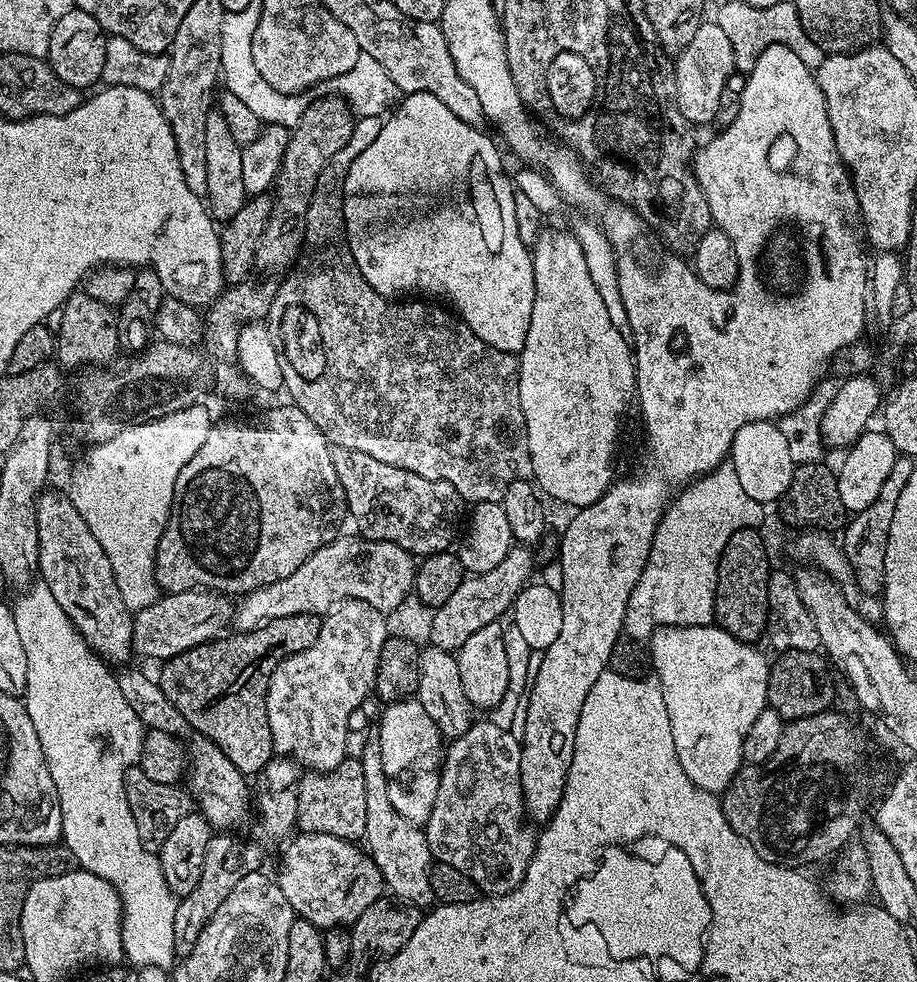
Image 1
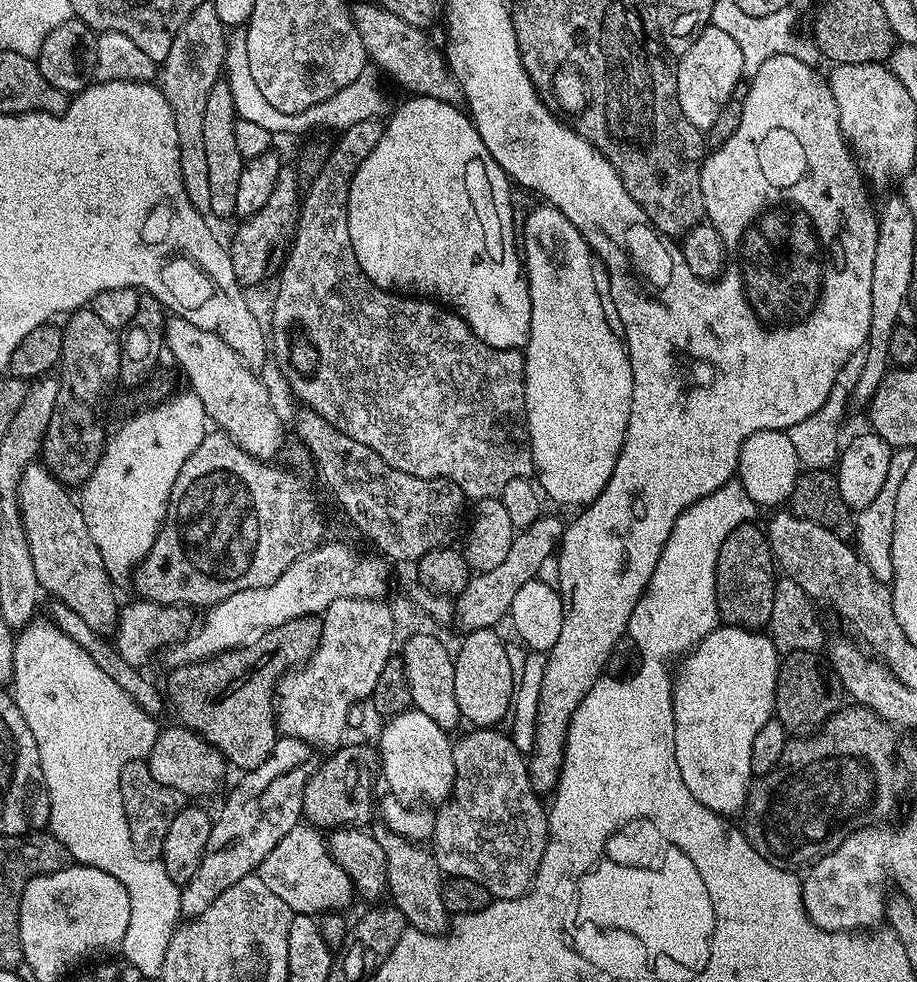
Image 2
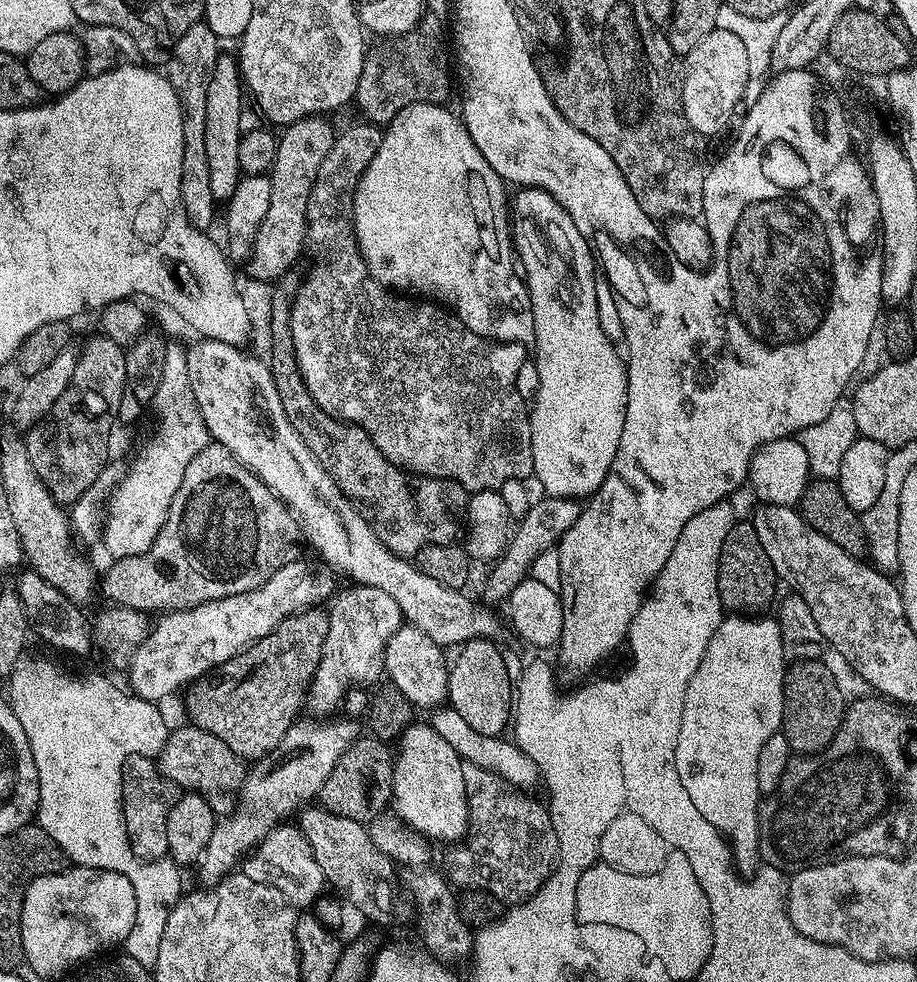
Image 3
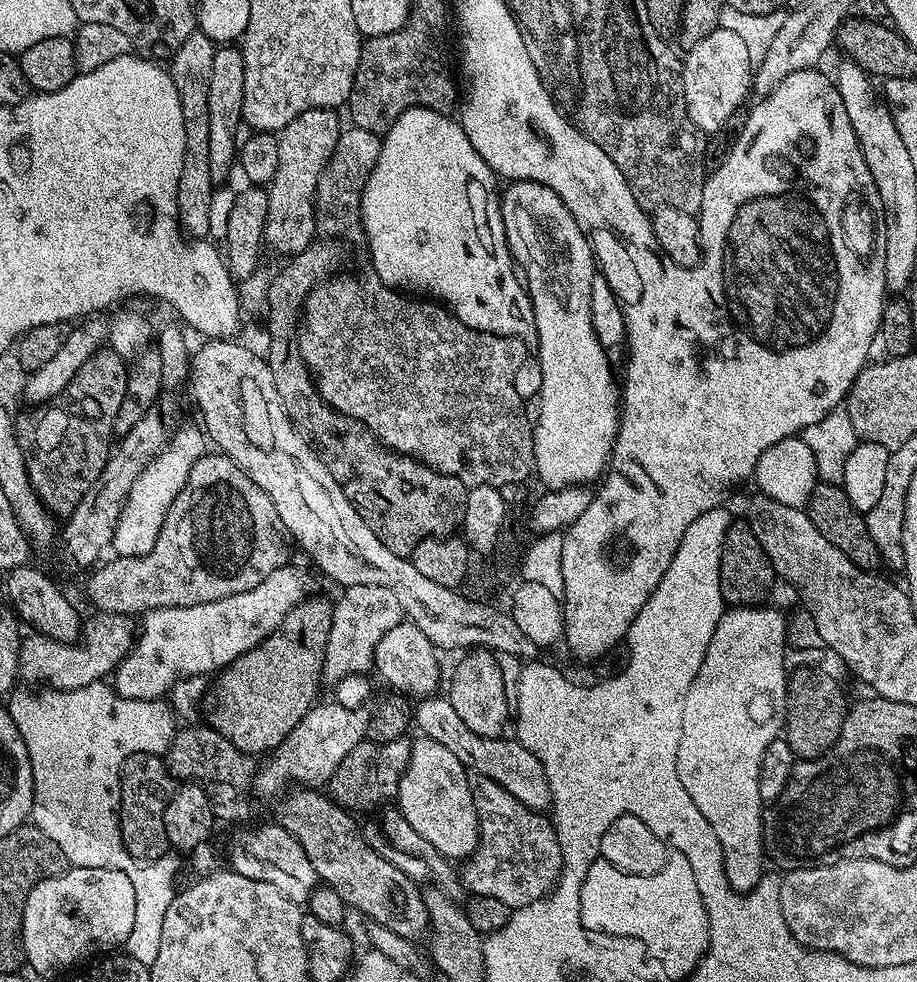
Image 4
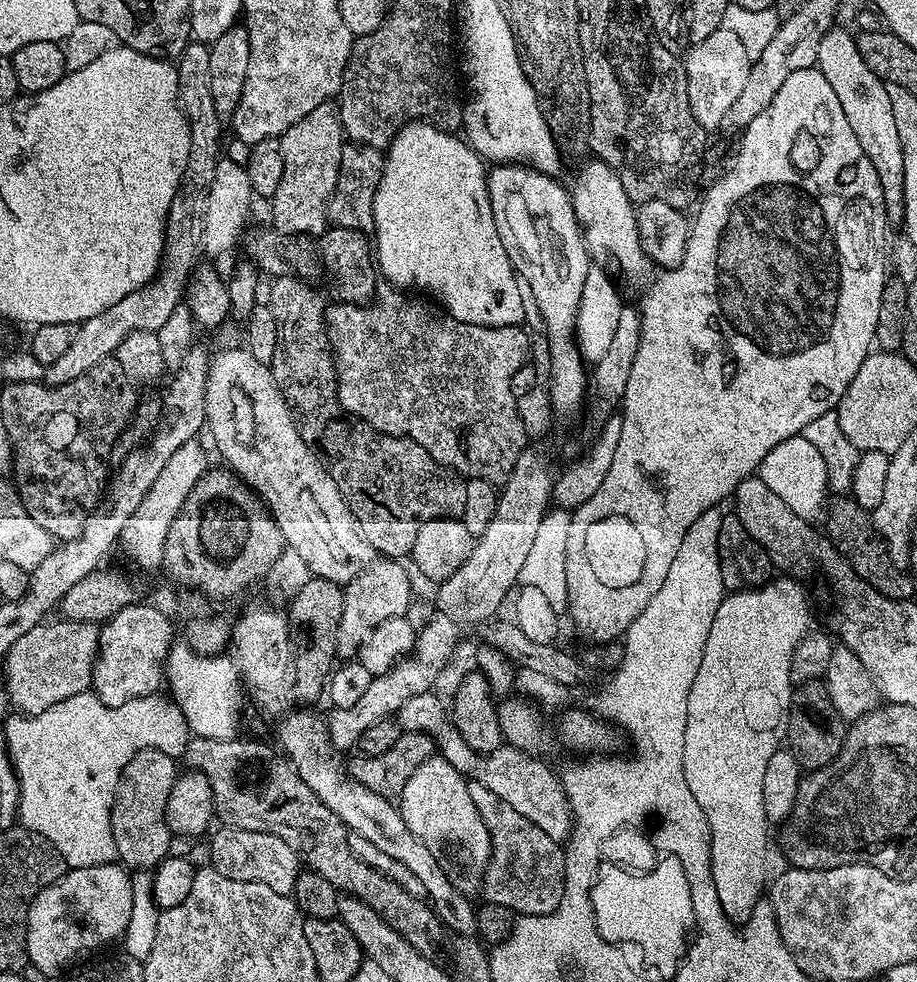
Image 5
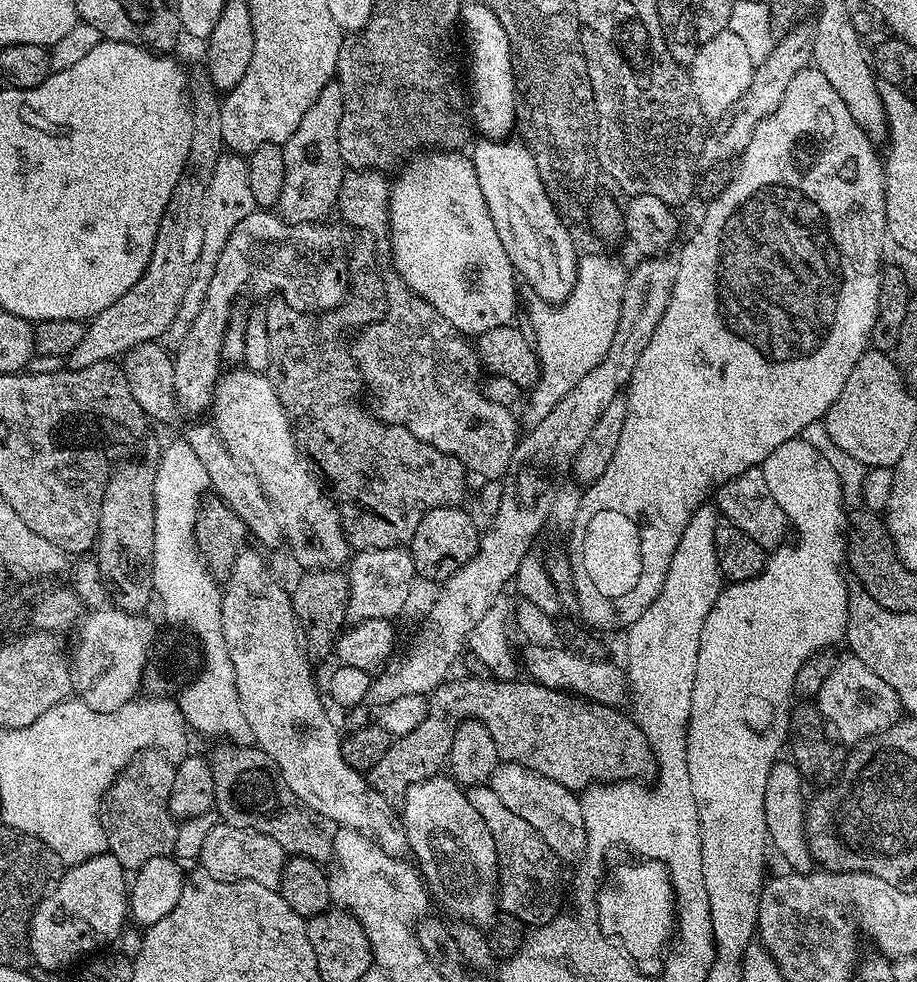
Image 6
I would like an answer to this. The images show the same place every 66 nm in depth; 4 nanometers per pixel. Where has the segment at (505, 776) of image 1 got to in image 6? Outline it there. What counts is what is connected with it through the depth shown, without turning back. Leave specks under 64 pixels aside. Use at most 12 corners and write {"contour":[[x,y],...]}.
{"contour":[[489,786],[471,787],[496,847],[498,908],[561,915],[562,861]]}

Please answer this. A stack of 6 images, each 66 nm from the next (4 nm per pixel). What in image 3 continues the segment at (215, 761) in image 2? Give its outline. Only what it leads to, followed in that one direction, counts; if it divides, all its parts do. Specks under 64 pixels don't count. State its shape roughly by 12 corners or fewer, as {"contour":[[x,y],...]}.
{"contour":[[184,722],[168,733],[160,773],[217,817],[240,800],[245,761]]}

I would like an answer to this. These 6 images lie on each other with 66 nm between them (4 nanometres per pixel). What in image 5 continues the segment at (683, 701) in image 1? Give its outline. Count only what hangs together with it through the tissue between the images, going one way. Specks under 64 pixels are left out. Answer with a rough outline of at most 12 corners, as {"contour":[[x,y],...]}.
{"contour":[[796,580],[725,595],[682,770],[728,919],[768,876],[762,778],[788,735]]}

